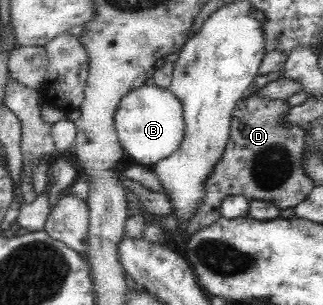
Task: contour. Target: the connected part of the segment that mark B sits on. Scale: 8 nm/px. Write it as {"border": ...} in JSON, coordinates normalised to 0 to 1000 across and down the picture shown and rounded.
{"border":[[[443,275],[375,321],[353,364],[353,413],[381,495],[437,544],[471,551],[545,498],[570,456],[570,357],[526,289]]]}

